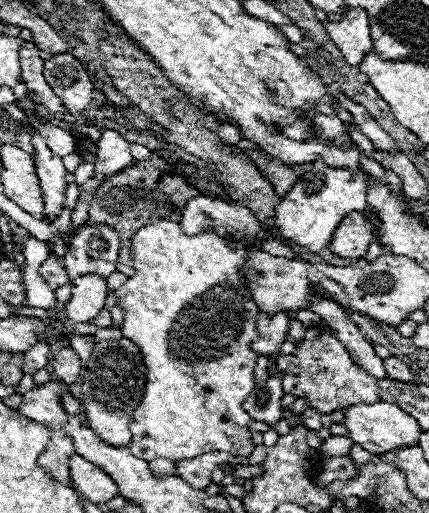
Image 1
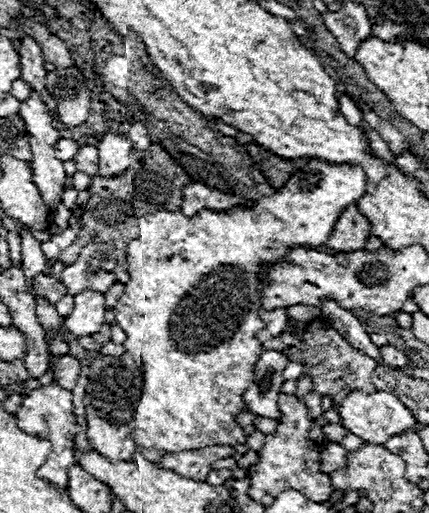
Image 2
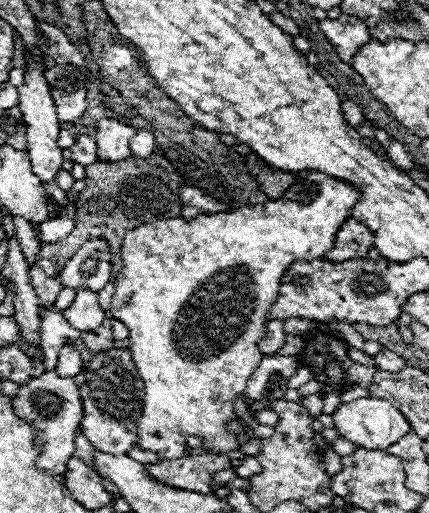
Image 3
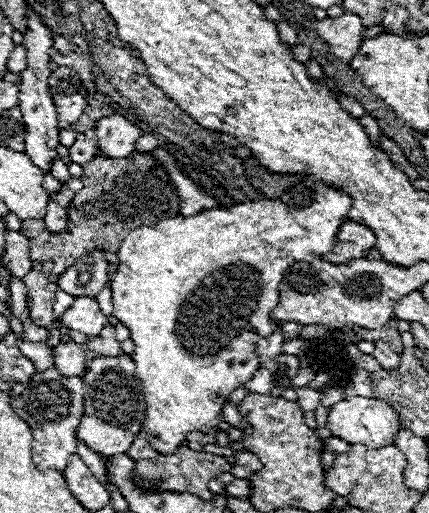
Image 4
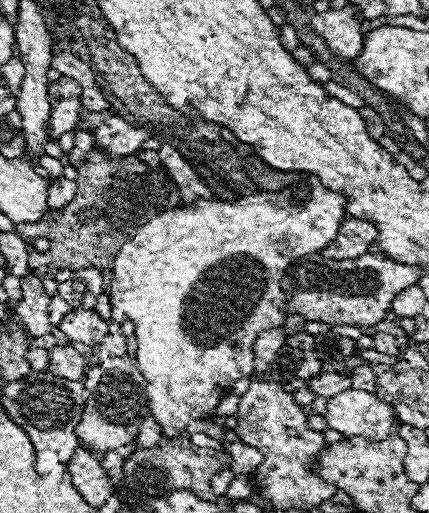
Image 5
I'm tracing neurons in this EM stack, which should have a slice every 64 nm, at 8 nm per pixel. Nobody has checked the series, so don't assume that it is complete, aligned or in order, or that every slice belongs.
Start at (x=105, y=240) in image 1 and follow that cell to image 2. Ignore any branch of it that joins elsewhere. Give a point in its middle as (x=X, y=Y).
(x=96, y=269)

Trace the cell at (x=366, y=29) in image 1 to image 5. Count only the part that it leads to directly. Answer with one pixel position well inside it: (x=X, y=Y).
(x=342, y=34)

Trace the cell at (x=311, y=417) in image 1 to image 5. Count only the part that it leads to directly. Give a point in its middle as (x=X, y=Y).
(x=303, y=396)

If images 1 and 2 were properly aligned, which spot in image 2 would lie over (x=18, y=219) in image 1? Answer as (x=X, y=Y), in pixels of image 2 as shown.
(x=19, y=228)

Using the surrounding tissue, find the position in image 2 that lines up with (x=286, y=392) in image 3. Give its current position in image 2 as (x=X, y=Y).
(x=285, y=383)

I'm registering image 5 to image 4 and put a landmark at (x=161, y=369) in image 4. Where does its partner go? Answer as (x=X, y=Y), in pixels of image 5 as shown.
(x=163, y=363)

